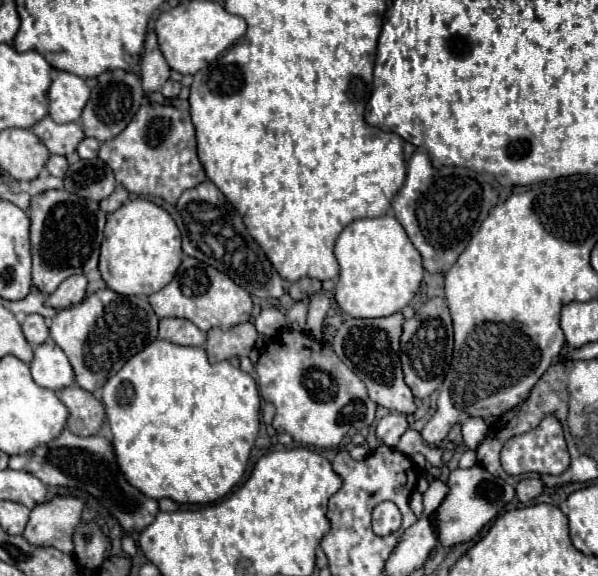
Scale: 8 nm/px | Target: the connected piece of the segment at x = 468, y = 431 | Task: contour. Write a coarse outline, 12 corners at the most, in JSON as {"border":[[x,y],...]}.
{"border":[[469,417],[463,423],[463,441],[469,449],[487,435],[483,419]]}

